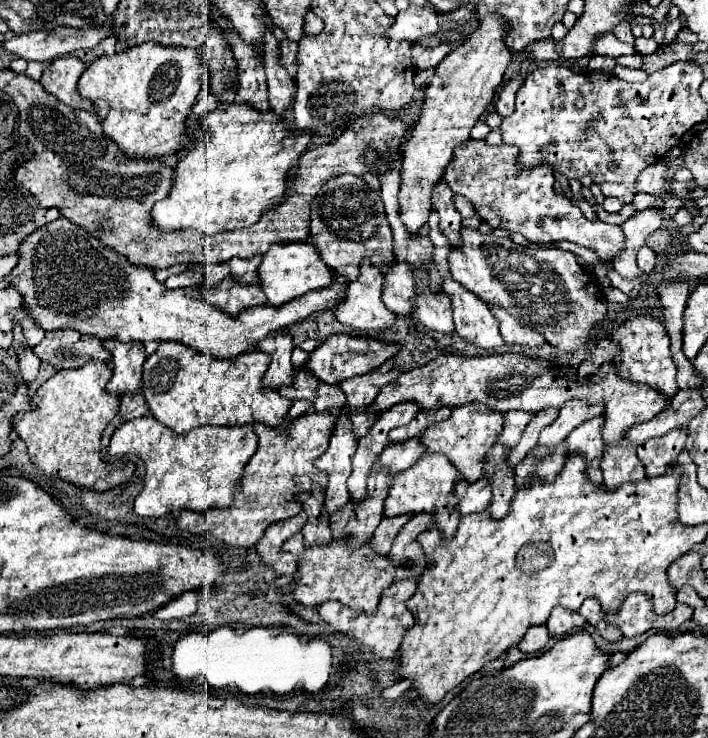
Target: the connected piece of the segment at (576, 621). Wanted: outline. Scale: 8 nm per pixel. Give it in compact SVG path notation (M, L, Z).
M556 607L546 623L550 635L556 639L564 639L572 633L578 633L584 629L584 625L586 625L586 621L584 621L584 617L580 617L580 613L568 611L564 607Z

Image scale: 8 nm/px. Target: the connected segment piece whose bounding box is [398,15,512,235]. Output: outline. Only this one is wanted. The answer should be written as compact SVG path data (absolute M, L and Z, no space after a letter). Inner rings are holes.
M498 15L484 17L476 31L470 33L468 39L452 53L448 53L448 57L436 67L434 79L426 87L420 119L402 149L402 181L398 203L400 219L410 235L418 233L420 227L428 221L432 209L430 193L436 183L444 177L444 171L454 157L454 149L470 141L470 129L482 119L482 115L492 105L494 93L500 87L504 71L512 61L512 53L504 41L506 35L506 19Z

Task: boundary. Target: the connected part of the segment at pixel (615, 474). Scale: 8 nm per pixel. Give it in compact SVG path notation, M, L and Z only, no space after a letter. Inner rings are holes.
M626 441L606 447L600 469L604 473L606 489L616 489L622 483L642 481L644 477L644 469L636 457L636 449L628 449Z

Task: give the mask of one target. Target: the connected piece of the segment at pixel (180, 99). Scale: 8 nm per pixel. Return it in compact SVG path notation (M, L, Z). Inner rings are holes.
M142 43L134 49L126 49L112 57L96 59L80 77L78 93L84 99L90 99L96 107L98 121L102 123L104 135L114 141L124 153L126 159L160 159L164 155L172 155L182 149L184 137L184 121L196 103L200 93L200 77L204 75L204 65L200 65L200 57L196 49L186 47L164 47L158 43Z

